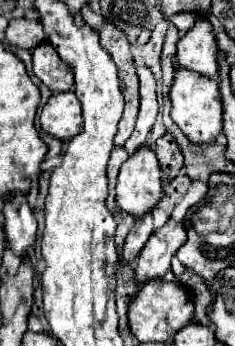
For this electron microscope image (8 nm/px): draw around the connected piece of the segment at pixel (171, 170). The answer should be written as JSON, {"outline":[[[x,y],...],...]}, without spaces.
{"outline":[[[165,133],[163,137],[159,137],[155,153],[161,163],[163,175],[173,179],[179,173],[179,169],[183,167],[183,155],[181,155],[181,149],[179,149],[175,137],[171,133]]]}

